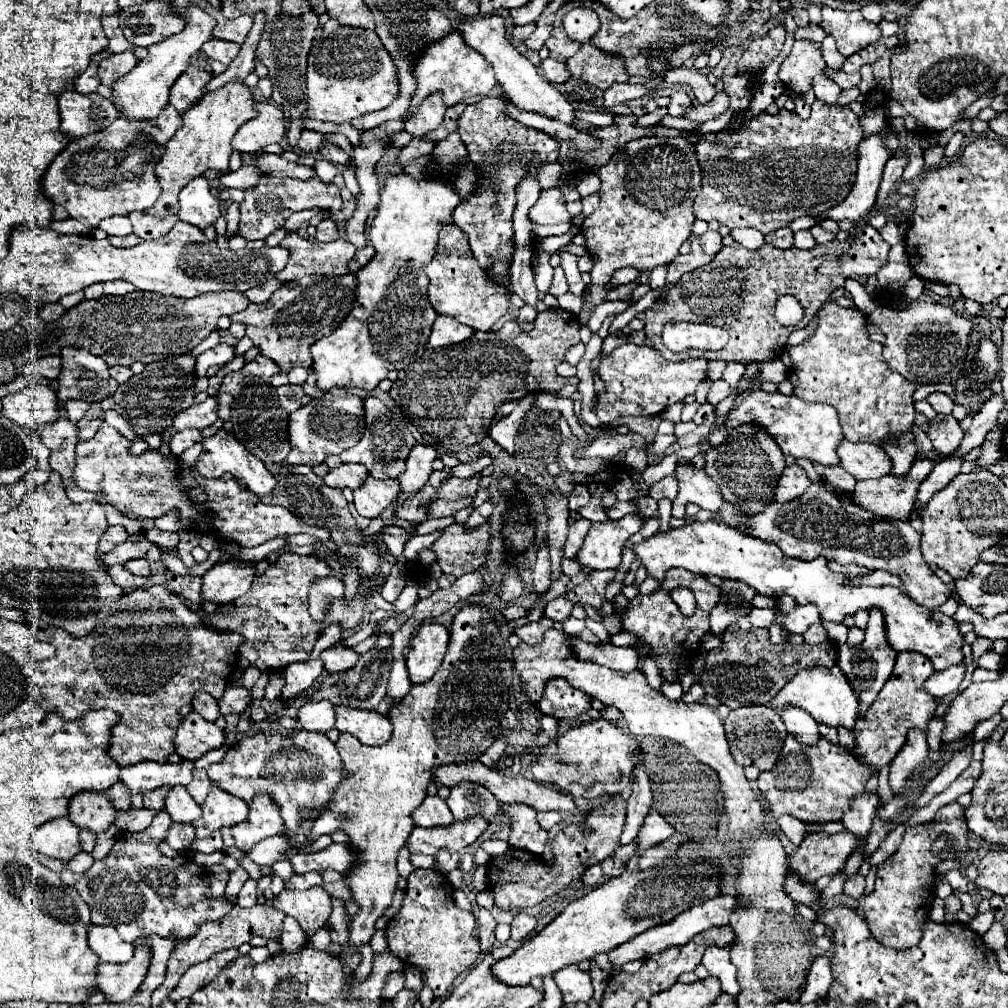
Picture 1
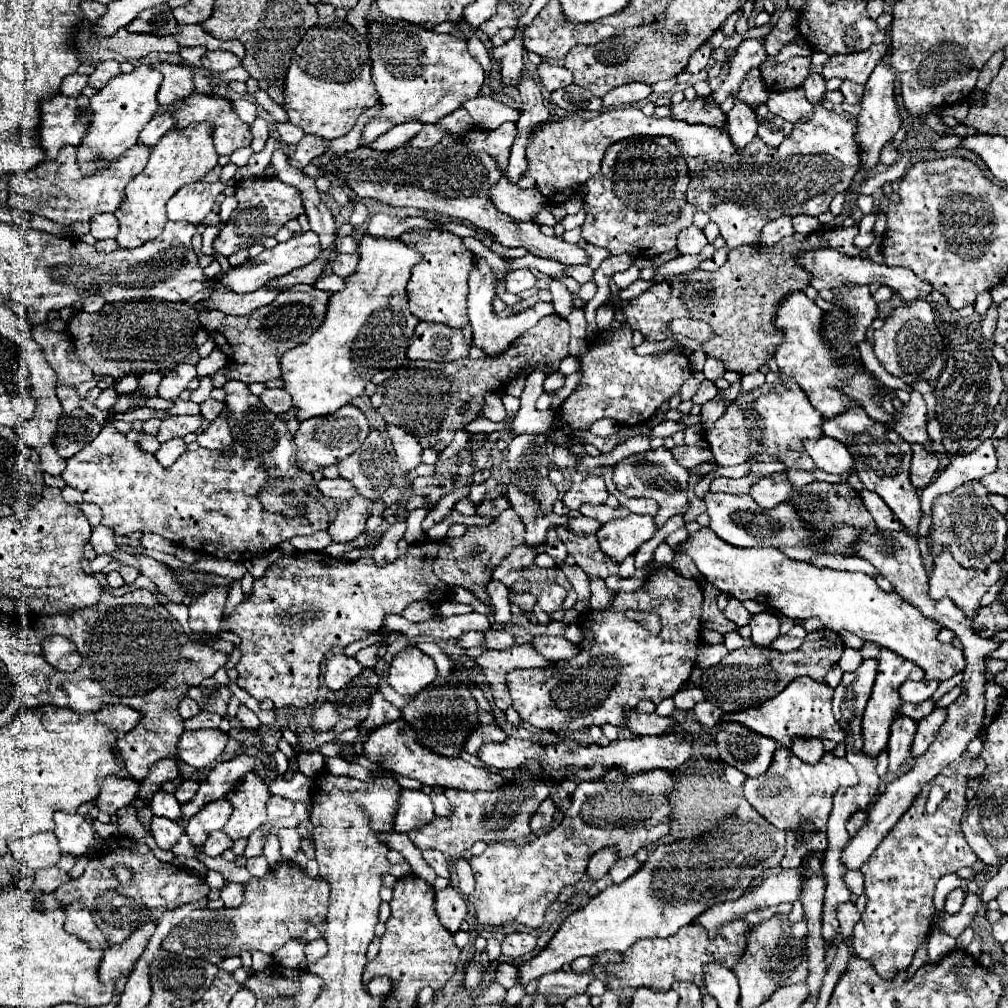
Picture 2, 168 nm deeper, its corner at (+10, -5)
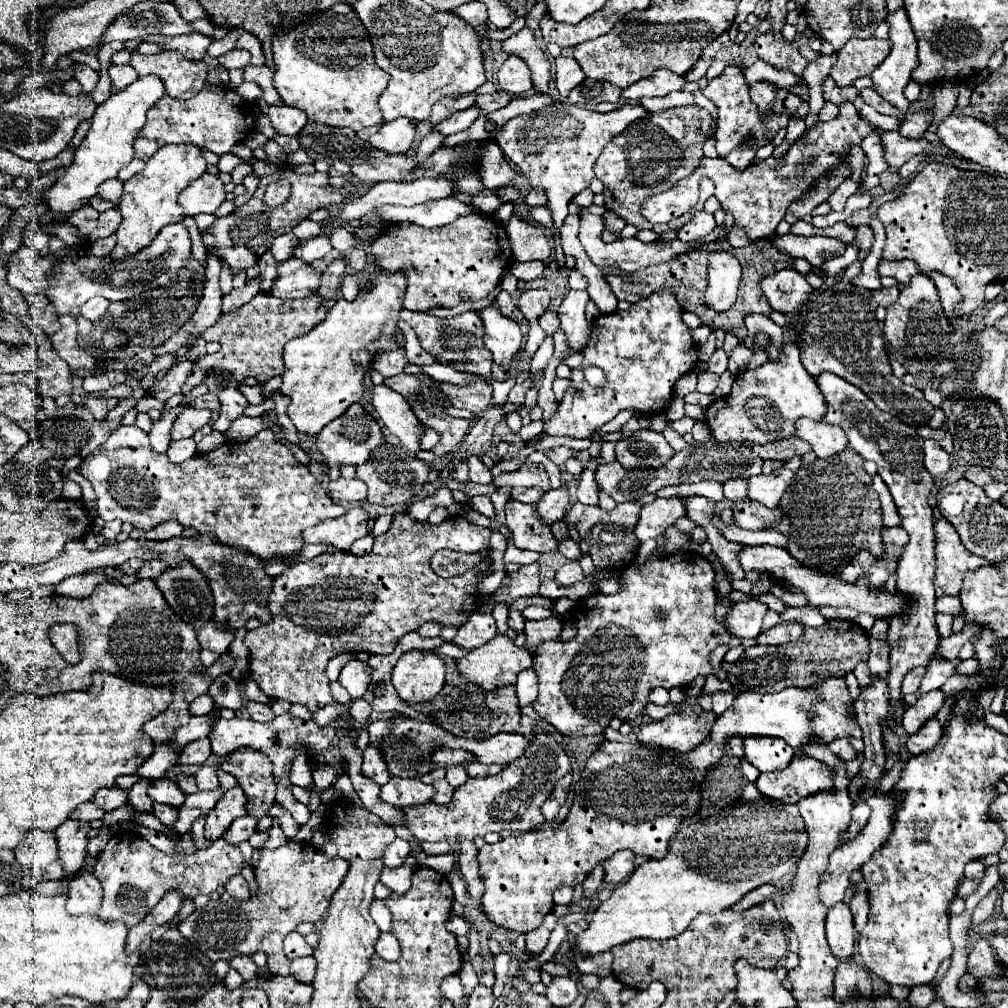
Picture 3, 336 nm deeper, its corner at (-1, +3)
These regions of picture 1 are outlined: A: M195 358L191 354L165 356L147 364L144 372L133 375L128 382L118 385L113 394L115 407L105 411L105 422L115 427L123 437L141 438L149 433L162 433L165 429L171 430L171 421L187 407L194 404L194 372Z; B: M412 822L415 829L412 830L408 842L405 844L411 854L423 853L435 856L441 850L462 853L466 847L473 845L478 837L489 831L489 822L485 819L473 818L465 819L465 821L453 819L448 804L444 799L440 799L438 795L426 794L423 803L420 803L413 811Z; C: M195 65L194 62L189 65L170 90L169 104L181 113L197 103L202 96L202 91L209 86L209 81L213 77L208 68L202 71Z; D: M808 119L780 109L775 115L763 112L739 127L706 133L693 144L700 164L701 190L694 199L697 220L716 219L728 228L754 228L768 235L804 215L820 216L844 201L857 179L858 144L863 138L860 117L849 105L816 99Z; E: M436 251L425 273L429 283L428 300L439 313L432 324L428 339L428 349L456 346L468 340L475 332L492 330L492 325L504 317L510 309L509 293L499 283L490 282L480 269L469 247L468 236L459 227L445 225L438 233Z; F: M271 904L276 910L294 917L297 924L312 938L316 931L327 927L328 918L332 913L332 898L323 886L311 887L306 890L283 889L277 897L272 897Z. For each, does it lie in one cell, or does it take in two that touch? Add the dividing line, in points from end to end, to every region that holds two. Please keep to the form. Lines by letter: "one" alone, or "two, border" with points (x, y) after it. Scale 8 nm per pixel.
A: two, border (112, 408), (129, 423), (134, 434)
B: two, border (454, 819), (449, 825), (415, 827)
C: one
D: one
E: two, border (439, 315), (447, 314), (453, 316), (475, 331)
F: one

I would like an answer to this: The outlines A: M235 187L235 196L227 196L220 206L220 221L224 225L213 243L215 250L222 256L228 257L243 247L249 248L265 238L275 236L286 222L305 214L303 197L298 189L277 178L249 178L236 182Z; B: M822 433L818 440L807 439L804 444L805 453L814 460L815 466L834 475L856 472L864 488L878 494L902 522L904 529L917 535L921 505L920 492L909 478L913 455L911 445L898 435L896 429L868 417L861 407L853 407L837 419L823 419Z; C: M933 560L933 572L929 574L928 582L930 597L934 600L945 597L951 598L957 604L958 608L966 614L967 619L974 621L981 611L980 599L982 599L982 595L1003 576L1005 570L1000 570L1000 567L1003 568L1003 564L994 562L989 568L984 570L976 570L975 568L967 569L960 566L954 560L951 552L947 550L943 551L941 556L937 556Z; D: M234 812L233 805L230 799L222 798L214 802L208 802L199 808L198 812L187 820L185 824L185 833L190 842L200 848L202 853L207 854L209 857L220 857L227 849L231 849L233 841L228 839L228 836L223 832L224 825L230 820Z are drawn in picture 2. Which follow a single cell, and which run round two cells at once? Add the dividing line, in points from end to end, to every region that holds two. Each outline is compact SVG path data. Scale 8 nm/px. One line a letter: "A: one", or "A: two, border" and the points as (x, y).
A: two, border (235, 196), (236, 207), (225, 223)
B: two, border (823, 435), (838, 439), (848, 449), (854, 459), (855, 471)
C: one
D: two, border (222, 831), (213, 831), (205, 839), (201, 847)

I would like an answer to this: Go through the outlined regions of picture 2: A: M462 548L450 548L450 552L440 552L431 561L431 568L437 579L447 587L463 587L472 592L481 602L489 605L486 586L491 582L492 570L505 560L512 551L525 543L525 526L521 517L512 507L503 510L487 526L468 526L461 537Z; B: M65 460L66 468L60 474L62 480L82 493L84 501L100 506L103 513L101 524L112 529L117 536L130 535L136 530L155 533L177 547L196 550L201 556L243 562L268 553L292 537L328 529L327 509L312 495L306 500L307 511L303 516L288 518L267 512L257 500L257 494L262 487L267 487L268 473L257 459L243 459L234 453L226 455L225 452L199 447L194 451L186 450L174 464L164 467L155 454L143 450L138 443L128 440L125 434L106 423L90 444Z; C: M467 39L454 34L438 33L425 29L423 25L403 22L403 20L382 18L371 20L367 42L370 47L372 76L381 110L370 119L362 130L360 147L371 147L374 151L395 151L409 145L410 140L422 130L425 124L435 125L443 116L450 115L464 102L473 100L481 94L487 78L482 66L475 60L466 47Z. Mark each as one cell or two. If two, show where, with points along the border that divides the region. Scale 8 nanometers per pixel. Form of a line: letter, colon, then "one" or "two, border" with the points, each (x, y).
A: one
B: one
C: two, border (424, 124), (418, 119), (397, 123), (382, 133), (371, 146)

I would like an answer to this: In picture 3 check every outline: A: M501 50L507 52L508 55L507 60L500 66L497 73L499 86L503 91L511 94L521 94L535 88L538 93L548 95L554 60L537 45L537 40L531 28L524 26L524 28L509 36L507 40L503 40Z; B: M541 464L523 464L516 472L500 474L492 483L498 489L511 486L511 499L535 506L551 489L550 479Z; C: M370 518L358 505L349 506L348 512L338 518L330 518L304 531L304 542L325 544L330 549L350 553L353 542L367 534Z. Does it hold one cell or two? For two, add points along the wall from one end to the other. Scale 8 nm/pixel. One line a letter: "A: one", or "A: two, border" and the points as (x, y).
A: two, border (508, 55), (517, 56), (528, 67), (534, 87)
B: two, border (512, 488), (515, 486), (534, 486), (541, 487), (545, 491)
C: one

